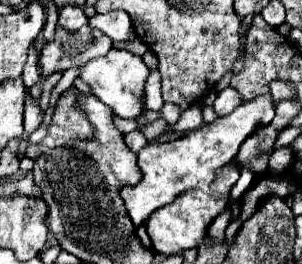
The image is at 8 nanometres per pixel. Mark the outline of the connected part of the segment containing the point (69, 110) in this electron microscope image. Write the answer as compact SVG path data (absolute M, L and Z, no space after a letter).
M70 88L60 96L60 100L56 104L52 124L48 126L48 134L44 136L44 140L40 144L28 146L26 156L36 160L48 148L62 146L74 138L90 138L90 136L92 136L92 124L88 122L86 114L82 110L78 110L76 92L74 92L74 88Z

